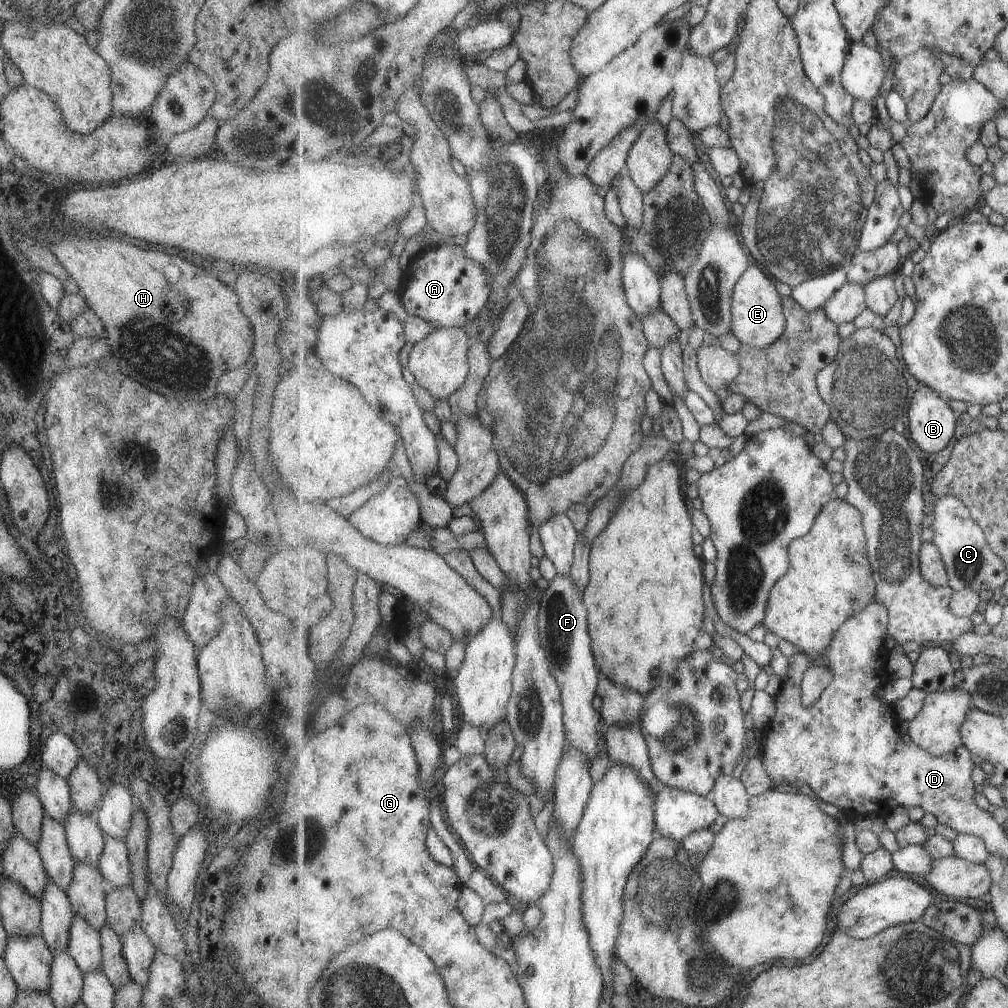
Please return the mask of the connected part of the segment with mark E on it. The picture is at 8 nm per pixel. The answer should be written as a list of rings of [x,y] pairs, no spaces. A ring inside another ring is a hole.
[[[751,262],[745,274],[739,279],[734,290],[732,306],[734,316],[734,336],[749,346],[766,349],[783,336],[787,328],[784,298],[777,290],[776,281],[759,264]]]

